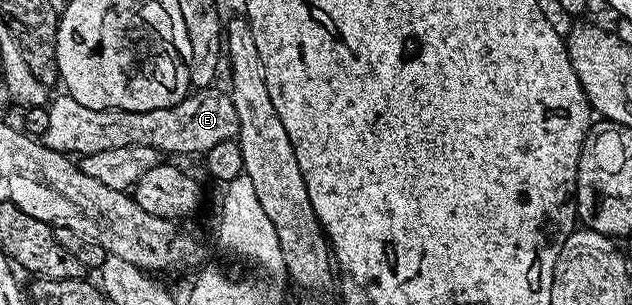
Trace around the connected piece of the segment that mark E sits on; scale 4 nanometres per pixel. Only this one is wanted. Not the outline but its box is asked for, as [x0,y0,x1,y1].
[41,87,239,155]

